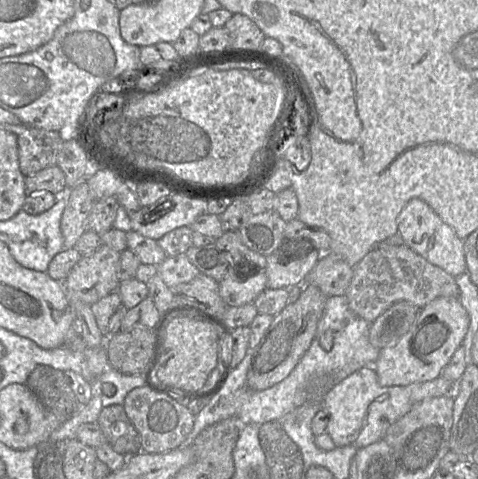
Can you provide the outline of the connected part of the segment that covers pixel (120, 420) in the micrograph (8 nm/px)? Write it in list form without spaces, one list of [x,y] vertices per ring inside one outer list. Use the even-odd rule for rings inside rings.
[[[123,405],[103,407],[97,423],[115,452],[130,456],[142,451],[140,435],[126,415]]]

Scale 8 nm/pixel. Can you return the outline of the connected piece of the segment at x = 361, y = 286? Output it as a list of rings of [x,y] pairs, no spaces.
[[[381,244],[369,251],[368,254],[353,267],[353,277],[345,294],[352,312],[369,323],[373,323],[378,316],[399,301],[407,301],[419,308],[423,308],[436,298],[459,298],[459,295],[460,290],[452,275],[440,267],[433,265],[405,244],[398,246]]]

